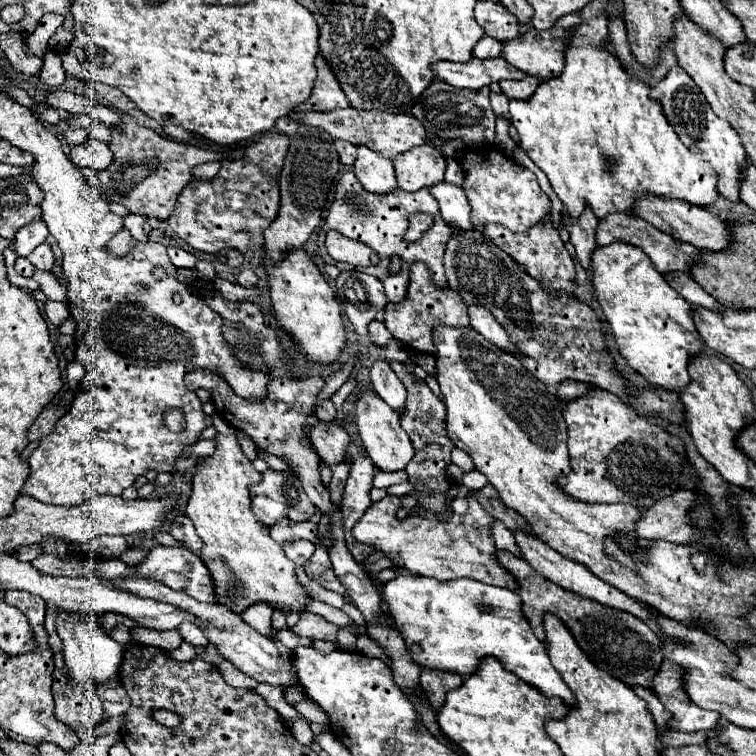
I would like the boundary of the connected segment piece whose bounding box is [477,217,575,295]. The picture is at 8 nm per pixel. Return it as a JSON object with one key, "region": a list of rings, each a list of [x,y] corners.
{"region":[[[547,217],[543,223],[539,223],[537,227],[533,227],[527,233],[511,233],[509,229],[501,227],[501,225],[485,225],[485,227],[477,227],[479,231],[483,231],[495,245],[503,247],[503,251],[507,251],[519,265],[525,267],[525,271],[539,279],[541,285],[545,285],[547,291],[569,291],[573,295],[573,281],[575,281],[575,267],[573,267],[573,259],[567,253],[559,231],[553,227],[551,217]]]}

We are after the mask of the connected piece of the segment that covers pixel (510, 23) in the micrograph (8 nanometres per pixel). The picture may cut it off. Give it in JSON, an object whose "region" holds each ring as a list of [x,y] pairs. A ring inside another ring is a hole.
{"region":[[[477,1],[475,5],[475,17],[485,29],[487,35],[497,37],[497,41],[515,39],[515,35],[521,35],[519,21],[503,7],[503,3],[491,3],[491,1]]]}

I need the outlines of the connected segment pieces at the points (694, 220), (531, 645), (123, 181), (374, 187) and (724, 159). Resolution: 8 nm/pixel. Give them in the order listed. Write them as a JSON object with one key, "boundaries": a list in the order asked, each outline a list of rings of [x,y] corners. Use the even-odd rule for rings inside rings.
{"boundaries":[[[[643,199],[643,203],[639,203],[639,211],[635,211],[639,217],[643,217],[645,221],[649,221],[651,225],[655,225],[657,229],[673,235],[675,239],[687,241],[697,249],[709,249],[709,251],[719,251],[723,247],[729,245],[729,227],[727,223],[713,215],[707,207],[695,207],[691,203],[683,203],[683,201],[675,201],[675,199]]],[[[397,575],[383,583],[381,597],[387,605],[387,615],[405,639],[415,663],[467,677],[477,669],[483,657],[493,655],[507,671],[519,675],[547,697],[561,697],[567,705],[575,701],[571,689],[551,665],[545,645],[533,635],[523,617],[517,591],[499,589],[467,577],[439,581],[421,575]]],[[[115,111],[115,115],[119,115],[121,119],[119,131],[111,131],[111,143],[109,143],[109,147],[115,151],[115,159],[111,167],[99,171],[97,175],[103,193],[109,199],[125,205],[131,213],[167,221],[175,207],[175,199],[179,197],[183,187],[195,179],[193,167],[225,159],[225,153],[207,151],[197,145],[167,139],[155,133],[153,129],[133,123],[133,119],[121,111]]],[[[357,147],[357,159],[353,171],[361,185],[371,193],[389,193],[397,187],[393,161],[375,155],[369,147]]],[[[675,65],[665,75],[665,79],[657,83],[655,91],[651,91],[651,97],[661,101],[665,117],[669,119],[681,141],[687,147],[691,147],[691,151],[701,153],[703,159],[711,163],[711,167],[717,173],[717,191],[731,201],[739,201],[739,171],[743,169],[743,163],[747,159],[745,149],[741,145],[737,131],[725,119],[719,119],[711,111],[709,103],[703,99],[703,93],[695,85],[695,81],[679,65]]]]}

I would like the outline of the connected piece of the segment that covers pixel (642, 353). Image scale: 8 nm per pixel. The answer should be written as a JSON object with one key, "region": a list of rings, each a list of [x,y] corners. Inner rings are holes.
{"region":[[[611,243],[611,247],[597,247],[591,257],[589,277],[593,291],[613,331],[619,353],[653,385],[671,391],[683,389],[689,383],[687,361],[705,347],[695,331],[691,305],[667,285],[663,275],[655,271],[655,265],[639,247]]]}

